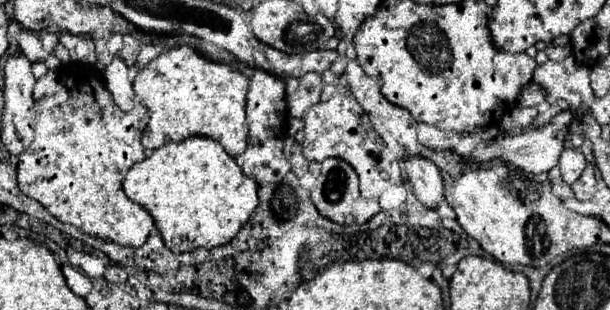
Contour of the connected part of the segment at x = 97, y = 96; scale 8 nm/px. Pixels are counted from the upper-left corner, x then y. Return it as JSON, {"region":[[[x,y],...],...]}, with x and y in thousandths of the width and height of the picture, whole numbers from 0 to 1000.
{"region":[[[105,252],[89,310],[69,316],[59,335],[59,361],[59,445],[52,471],[30,503],[33,613],[46,639],[62,645],[89,703],[105,723],[125,729],[144,761],[184,774],[200,794],[230,800],[239,781],[252,716],[233,665],[210,645],[200,613],[200,574],[216,529],[230,523],[239,503],[236,471],[230,465],[230,432],[243,400],[239,348],[226,335],[220,355],[200,361],[184,335],[170,271],[164,265],[161,277],[161,252]]]}

